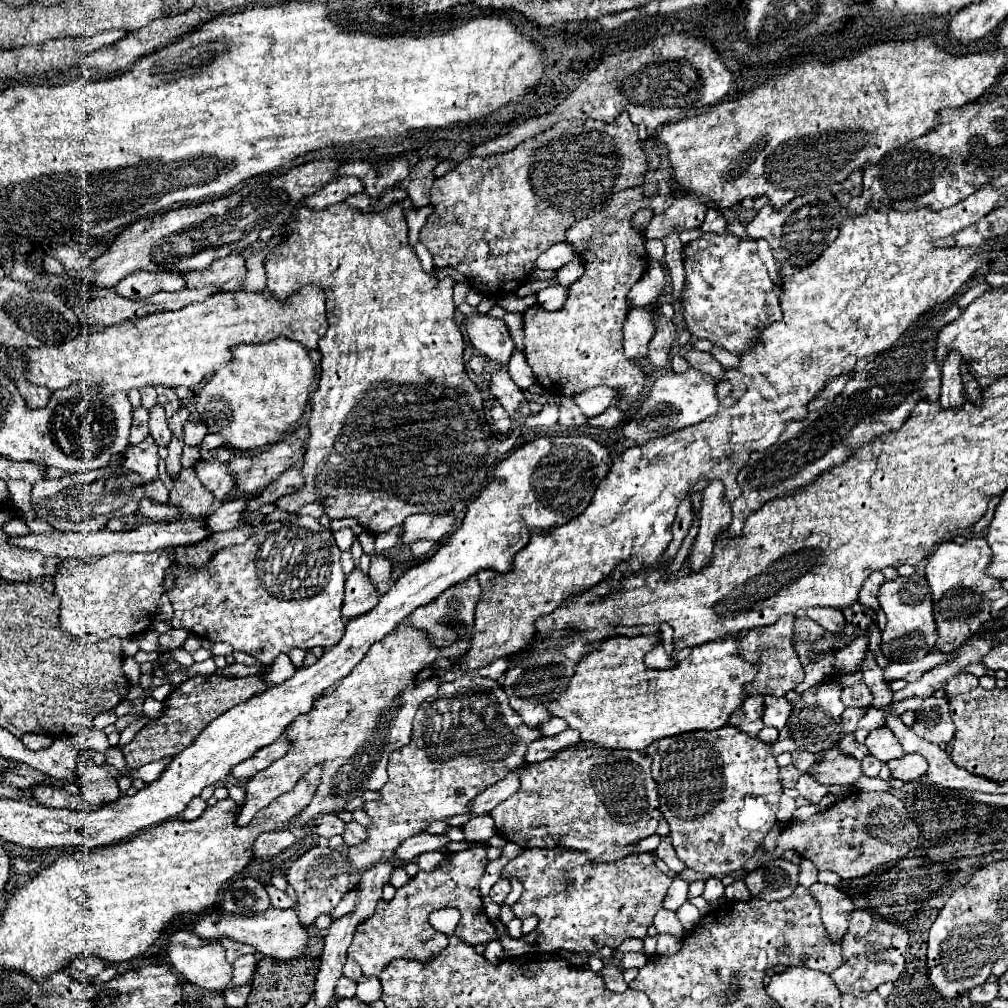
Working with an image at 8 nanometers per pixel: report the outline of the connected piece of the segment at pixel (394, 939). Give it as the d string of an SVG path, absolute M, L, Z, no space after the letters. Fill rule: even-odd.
M474 844L464 852L454 852L446 856L446 860L432 872L420 870L416 876L410 878L406 886L396 890L396 896L392 900L380 900L368 922L360 922L348 948L348 956L360 964L364 976L380 976L384 966L394 958L428 964L448 946L448 936L428 926L430 912L440 908L456 908L462 914L454 936L464 940L466 944L476 946L480 942L490 942L498 938L490 918L484 914L482 898L478 892L478 880L482 878L486 864L486 846Z

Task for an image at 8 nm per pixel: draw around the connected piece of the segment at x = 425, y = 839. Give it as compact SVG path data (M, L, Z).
M420 832L408 840L402 842L402 846L394 852L394 856L398 860L414 860L416 856L420 856L422 852L430 852L430 850L438 850L442 854L448 854L446 852L446 844L448 844L448 836L444 834L428 834L428 832Z

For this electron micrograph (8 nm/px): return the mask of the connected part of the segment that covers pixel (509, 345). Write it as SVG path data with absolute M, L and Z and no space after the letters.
M476 314L464 320L468 338L472 346L488 356L490 360L506 366L514 352L514 340L508 332L508 326L500 318L492 318L488 314Z

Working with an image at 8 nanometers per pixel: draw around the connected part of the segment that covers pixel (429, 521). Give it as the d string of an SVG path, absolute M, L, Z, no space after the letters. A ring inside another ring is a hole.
M412 514L402 522L400 542L396 544L398 550L412 546L416 540L442 540L444 534L454 530L456 518L452 514L432 516L432 514Z

